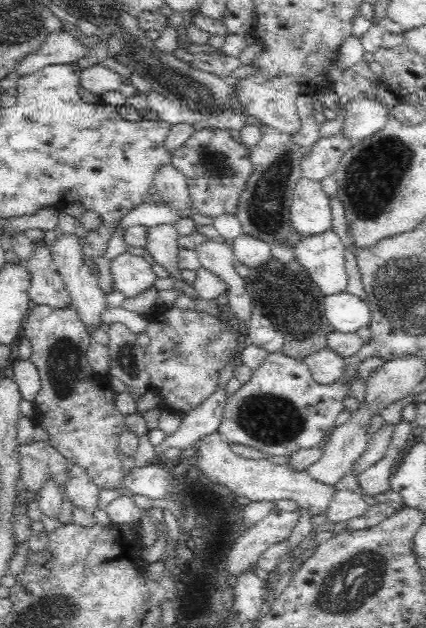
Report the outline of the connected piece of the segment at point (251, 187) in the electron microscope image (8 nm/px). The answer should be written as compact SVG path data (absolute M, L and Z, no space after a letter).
M261 124L262 138L250 152L252 174L246 182L246 188L239 197L237 217L243 232L252 238L266 242L267 245L288 244L288 236L294 232L293 222L290 221L293 190L298 179L303 176L301 164L304 156L301 147L293 144L292 135L282 134L271 126Z

